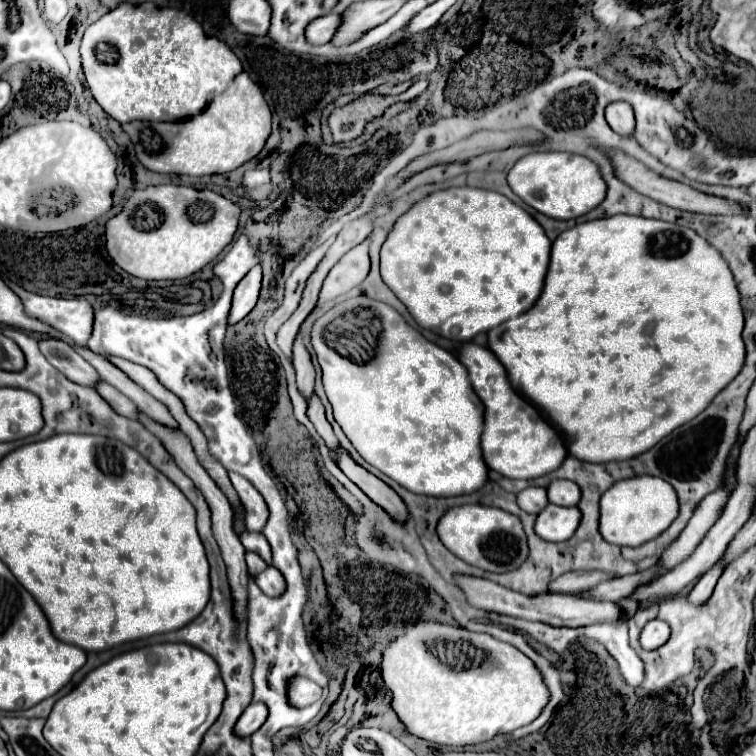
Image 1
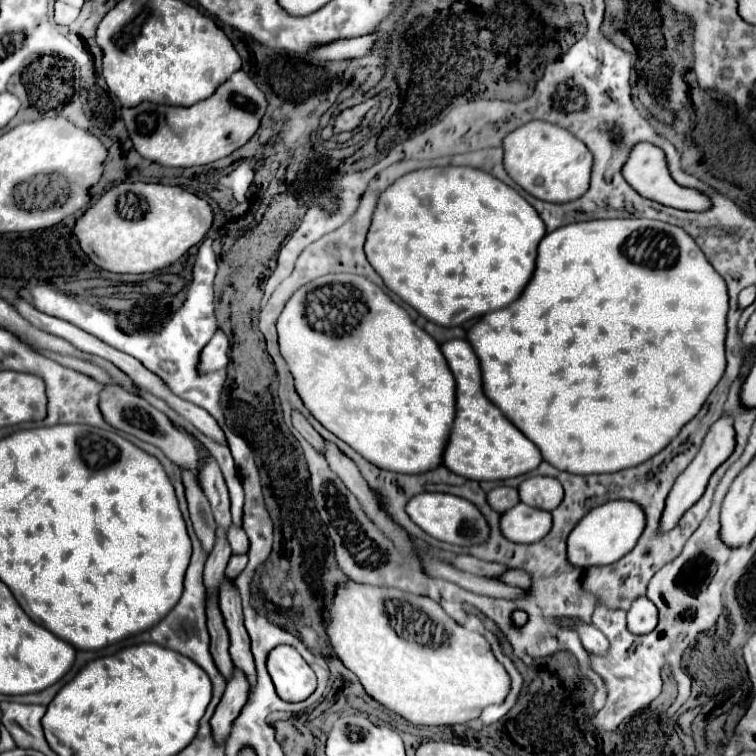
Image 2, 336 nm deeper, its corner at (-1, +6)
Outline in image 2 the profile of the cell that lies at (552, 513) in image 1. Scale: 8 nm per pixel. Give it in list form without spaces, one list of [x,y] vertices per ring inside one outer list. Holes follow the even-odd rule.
[[[518,503],[500,517],[500,533],[514,543],[540,541],[552,527],[552,515],[542,509]]]

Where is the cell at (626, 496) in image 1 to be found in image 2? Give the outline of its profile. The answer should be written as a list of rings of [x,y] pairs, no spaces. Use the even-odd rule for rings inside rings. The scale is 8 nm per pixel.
[[[610,501],[596,509],[592,509],[588,515],[582,517],[582,521],[572,529],[570,537],[566,539],[566,557],[570,565],[578,569],[598,567],[598,565],[610,565],[624,557],[638,541],[642,529],[646,525],[644,511],[632,503],[632,501]]]

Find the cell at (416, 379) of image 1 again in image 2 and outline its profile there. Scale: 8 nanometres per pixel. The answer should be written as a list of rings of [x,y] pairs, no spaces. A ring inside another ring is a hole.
[[[350,273],[322,275],[314,281],[310,281],[308,285],[302,285],[302,289],[298,289],[290,297],[290,301],[286,301],[282,313],[276,321],[276,331],[278,331],[280,355],[284,357],[288,369],[294,377],[294,385],[296,385],[296,391],[302,399],[302,403],[316,417],[316,421],[320,421],[330,433],[338,435],[352,449],[362,453],[362,457],[366,457],[368,461],[374,461],[374,465],[378,465],[382,469],[390,469],[390,471],[398,471],[398,473],[424,473],[424,471],[430,471],[430,469],[442,465],[444,445],[446,445],[446,439],[448,439],[448,433],[452,429],[456,415],[455,379],[446,365],[446,359],[442,357],[440,345],[424,329],[420,329],[408,317],[408,313],[398,303],[394,303],[378,285],[374,285],[372,281],[368,281],[362,275],[350,275]]]

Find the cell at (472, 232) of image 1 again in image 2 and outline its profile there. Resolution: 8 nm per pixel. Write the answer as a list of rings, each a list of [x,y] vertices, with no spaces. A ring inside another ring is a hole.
[[[448,165],[448,167],[428,167],[428,169],[418,169],[412,173],[402,175],[400,179],[396,179],[378,199],[378,205],[374,209],[374,217],[372,217],[372,225],[370,231],[366,235],[366,243],[364,243],[364,251],[366,257],[370,261],[370,265],[374,267],[374,271],[384,279],[386,287],[390,291],[394,291],[402,301],[406,301],[410,307],[414,307],[422,317],[426,317],[428,321],[442,325],[442,327],[458,327],[470,319],[476,319],[488,311],[500,309],[504,305],[510,305],[514,299],[518,299],[518,295],[522,293],[522,289],[526,287],[526,283],[530,281],[532,273],[534,273],[534,261],[536,261],[536,249],[538,243],[542,241],[542,237],[546,235],[544,229],[544,221],[540,221],[536,209],[512,187],[508,187],[506,183],[502,183],[500,179],[496,179],[494,175],[482,171],[482,169],[474,169],[474,167],[456,167],[456,165]]]

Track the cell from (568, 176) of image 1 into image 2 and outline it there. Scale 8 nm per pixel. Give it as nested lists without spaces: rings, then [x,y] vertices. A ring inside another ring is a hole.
[[[528,121],[508,133],[502,141],[506,173],[530,195],[550,203],[568,203],[582,197],[590,187],[592,153],[570,131],[548,123]]]

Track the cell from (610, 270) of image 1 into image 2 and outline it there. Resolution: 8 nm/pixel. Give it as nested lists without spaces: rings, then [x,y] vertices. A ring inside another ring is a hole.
[[[596,219],[564,225],[552,233],[546,233],[538,245],[536,269],[522,291],[522,295],[510,305],[490,311],[478,319],[468,331],[468,343],[472,345],[482,371],[484,395],[534,443],[538,445],[542,459],[560,471],[576,475],[614,473],[628,467],[636,467],[646,459],[662,451],[704,405],[710,391],[720,381],[726,359],[724,359],[724,337],[726,337],[726,313],[728,293],[724,279],[714,271],[704,253],[698,249],[694,239],[680,227],[652,221],[652,219]]]

